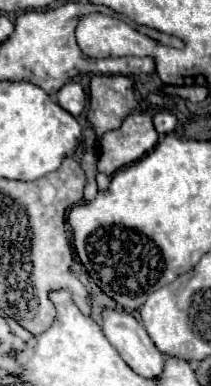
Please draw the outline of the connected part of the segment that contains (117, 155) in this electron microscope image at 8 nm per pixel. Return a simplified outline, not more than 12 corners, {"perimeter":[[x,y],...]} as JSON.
{"perimeter":[[148,113],[104,133],[96,171],[144,157],[158,133]]}

